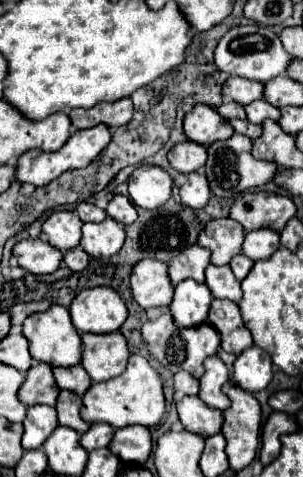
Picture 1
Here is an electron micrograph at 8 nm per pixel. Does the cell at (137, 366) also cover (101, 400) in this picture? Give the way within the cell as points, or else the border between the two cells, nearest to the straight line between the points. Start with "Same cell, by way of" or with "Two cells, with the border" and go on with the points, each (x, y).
Same cell, by way of (119, 399)

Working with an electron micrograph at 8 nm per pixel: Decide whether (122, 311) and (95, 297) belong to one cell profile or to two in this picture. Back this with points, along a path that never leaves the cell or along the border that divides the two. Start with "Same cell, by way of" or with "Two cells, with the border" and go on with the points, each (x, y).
Same cell, by way of (113, 299)

